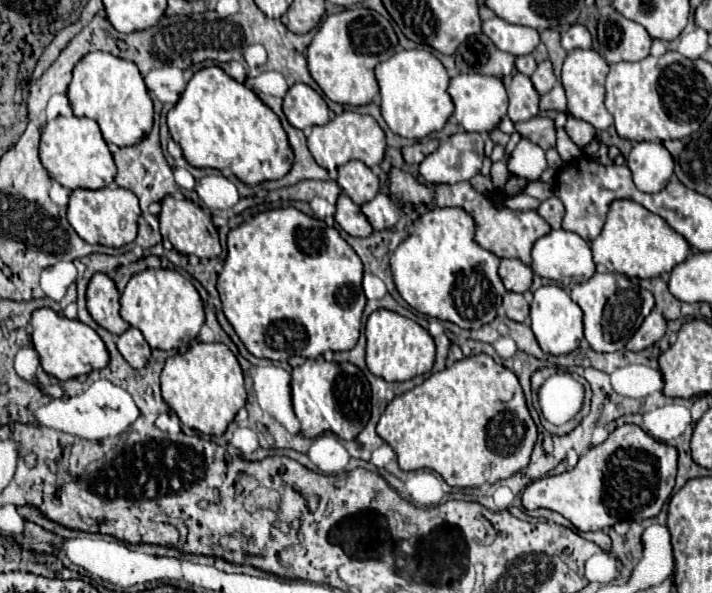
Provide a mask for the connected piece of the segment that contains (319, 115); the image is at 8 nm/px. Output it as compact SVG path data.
M294 84L286 92L282 110L284 110L288 122L298 130L304 130L308 126L326 124L330 120L324 98L306 84Z

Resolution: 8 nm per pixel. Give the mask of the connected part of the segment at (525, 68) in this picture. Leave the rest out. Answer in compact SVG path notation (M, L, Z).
M526 54L526 56L518 56L516 58L516 70L530 76L534 70L536 70L536 60L532 54Z

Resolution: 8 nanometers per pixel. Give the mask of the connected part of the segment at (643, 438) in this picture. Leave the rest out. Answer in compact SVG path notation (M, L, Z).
M622 424L606 442L582 454L572 470L528 484L522 492L522 504L526 510L554 510L580 532L606 530L624 520L624 512L626 520L642 522L656 516L670 498L676 478L676 458L678 452L674 446L654 440L636 424Z

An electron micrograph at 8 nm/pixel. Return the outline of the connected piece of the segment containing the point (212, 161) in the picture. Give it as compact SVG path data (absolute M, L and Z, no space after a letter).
M218 66L200 68L192 76L178 104L168 112L168 128L192 166L228 168L244 184L278 180L290 170L294 160L280 118L254 90L236 82Z

